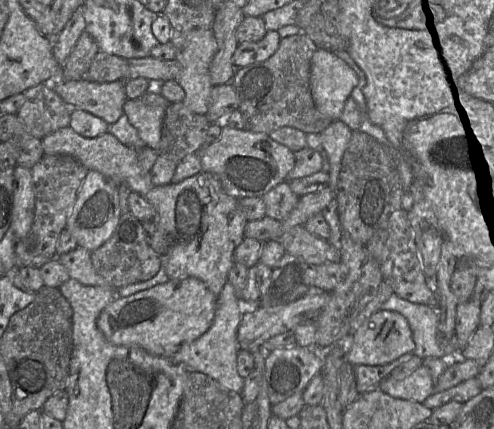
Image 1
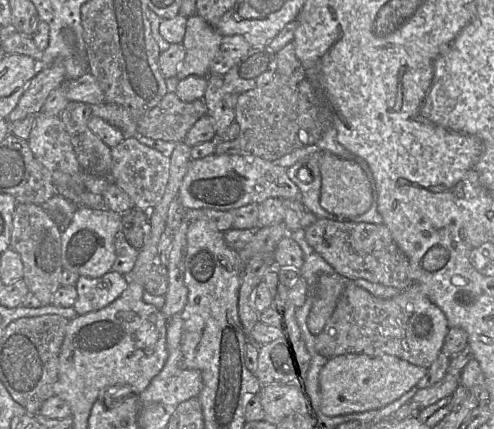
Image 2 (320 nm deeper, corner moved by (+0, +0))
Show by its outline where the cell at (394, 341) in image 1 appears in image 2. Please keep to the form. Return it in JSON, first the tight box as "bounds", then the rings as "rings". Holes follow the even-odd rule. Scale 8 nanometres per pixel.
{"bounds":[324,352,428,413],"rings":[[[348,352],[331,357],[324,367],[327,408],[332,412],[356,413],[384,407],[418,384],[428,368],[393,355]]]}

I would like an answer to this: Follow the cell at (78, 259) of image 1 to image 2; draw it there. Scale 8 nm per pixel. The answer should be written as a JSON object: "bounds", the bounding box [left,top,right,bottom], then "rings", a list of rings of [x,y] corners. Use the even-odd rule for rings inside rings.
{"bounds":[74,271,129,315],"rings":[[[110,271],[100,278],[80,276],[74,309],[77,315],[98,311],[116,300],[129,285],[129,277]]]}

